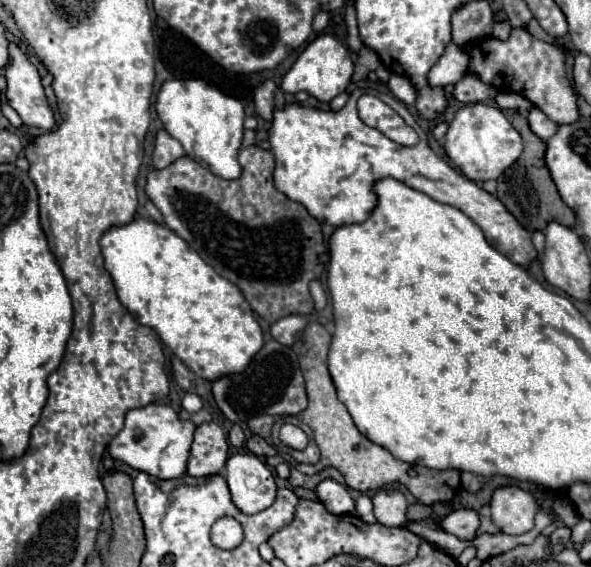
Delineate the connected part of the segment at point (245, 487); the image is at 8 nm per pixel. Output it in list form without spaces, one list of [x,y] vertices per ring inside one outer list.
[[[236,453],[226,461],[226,481],[232,503],[246,515],[270,507],[276,497],[272,471],[252,453]]]

